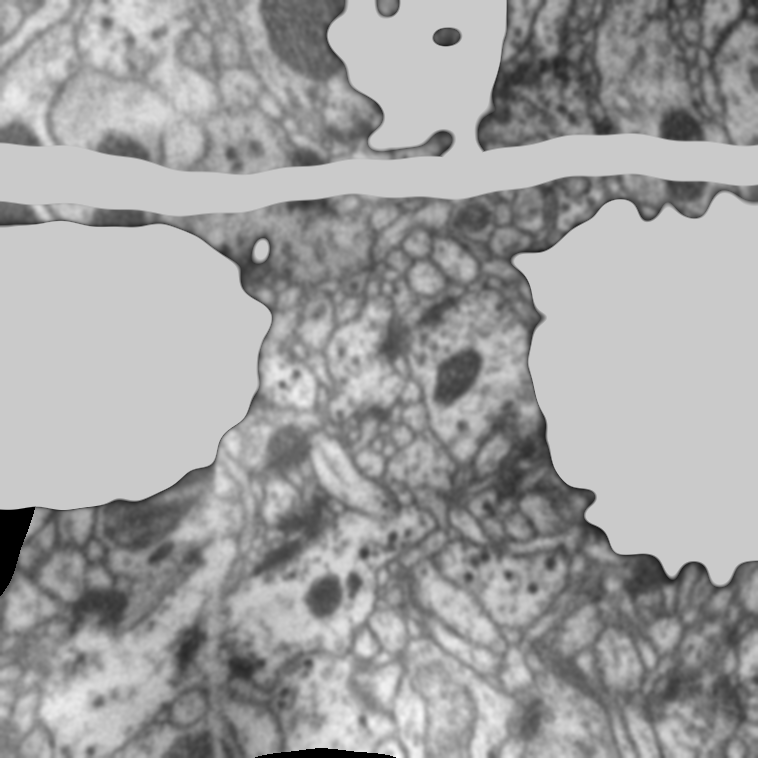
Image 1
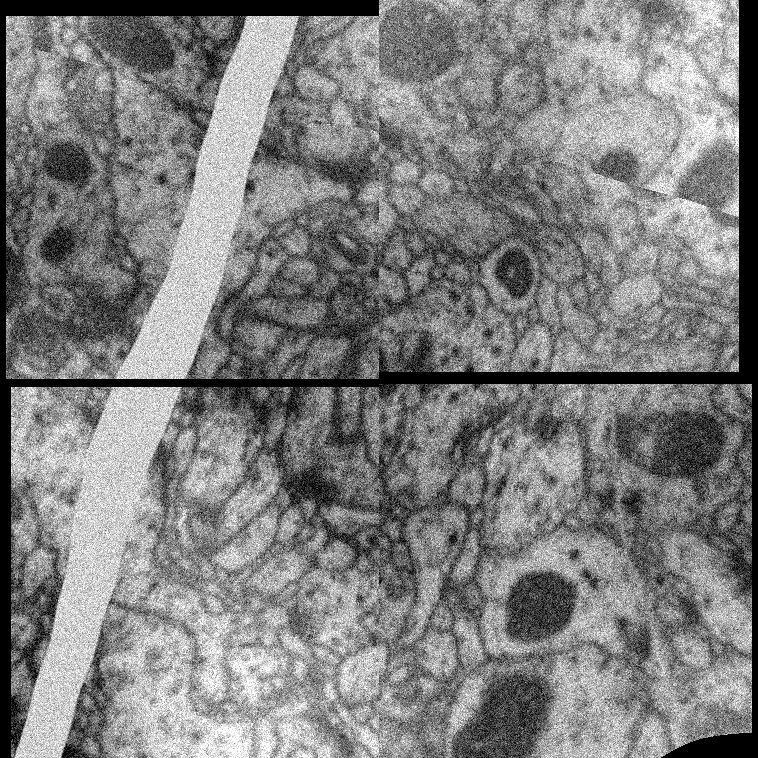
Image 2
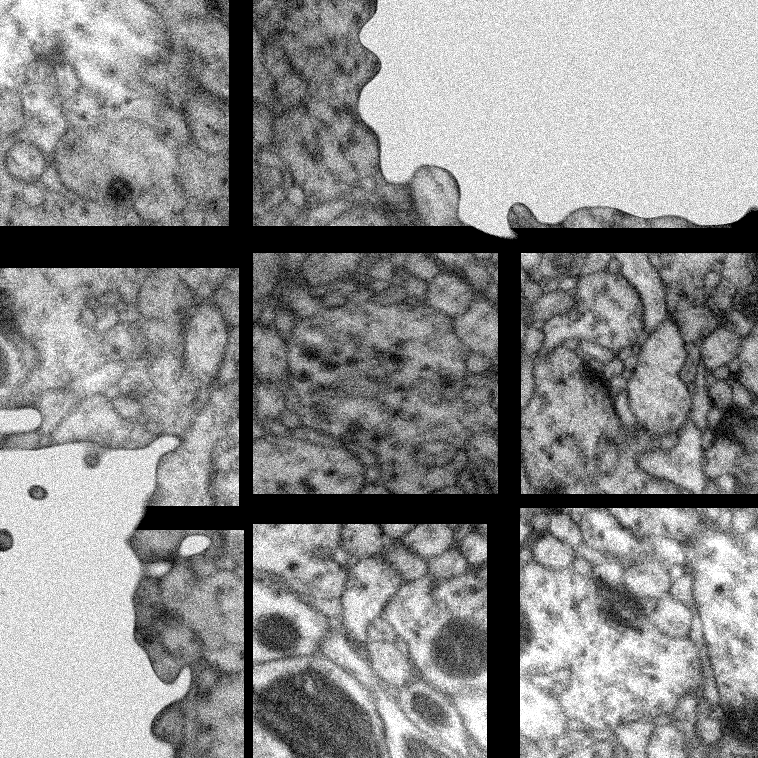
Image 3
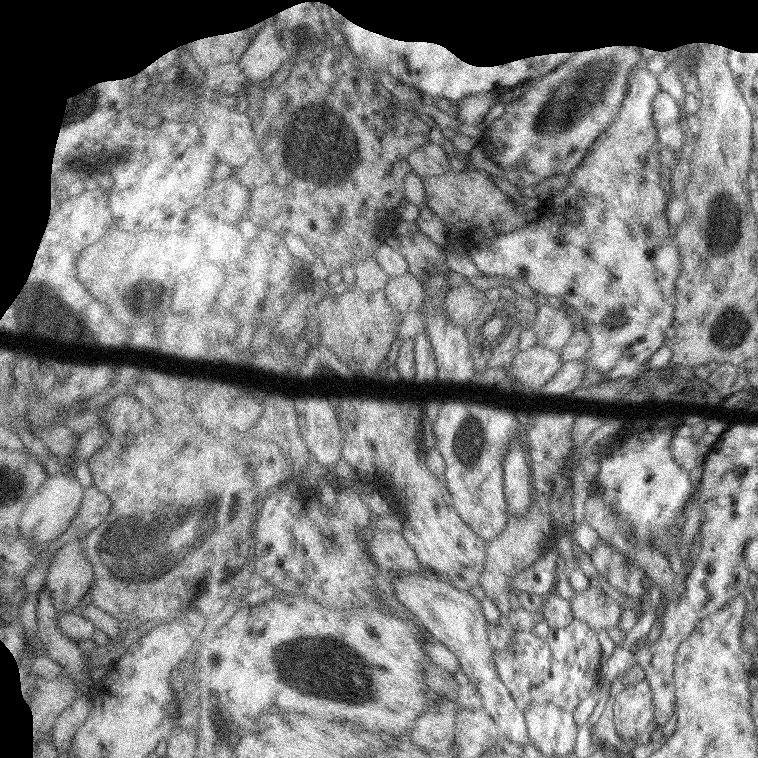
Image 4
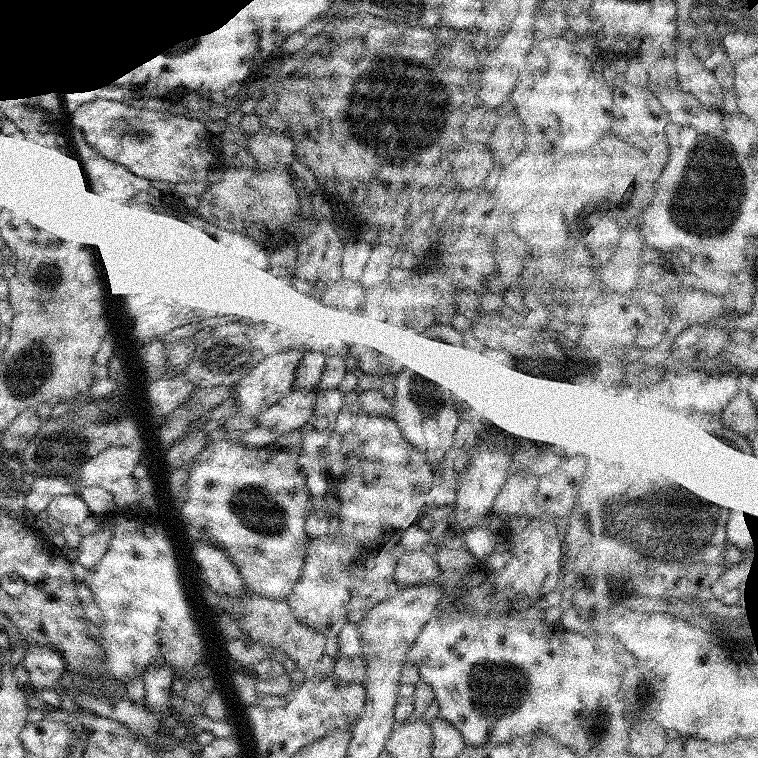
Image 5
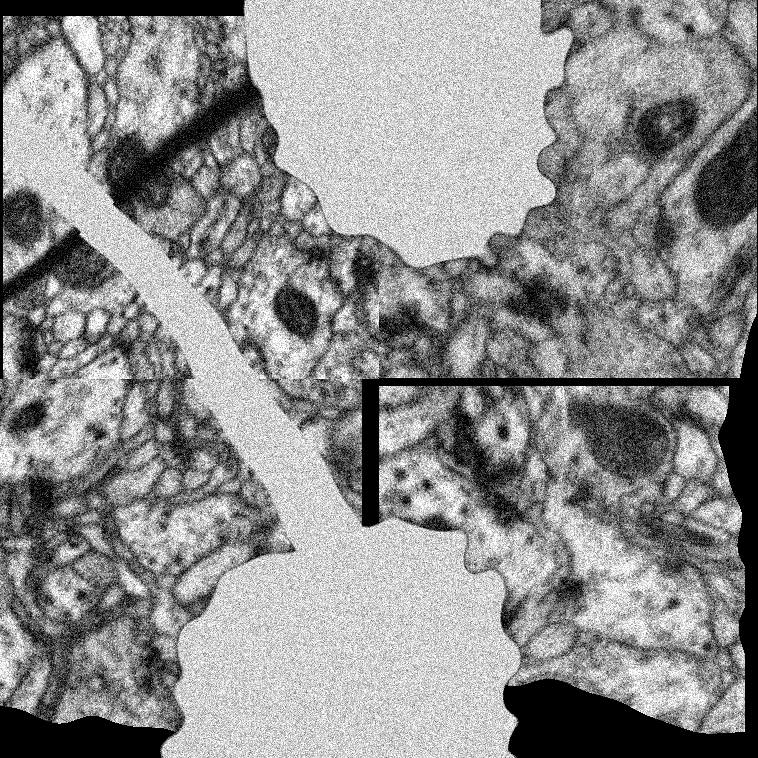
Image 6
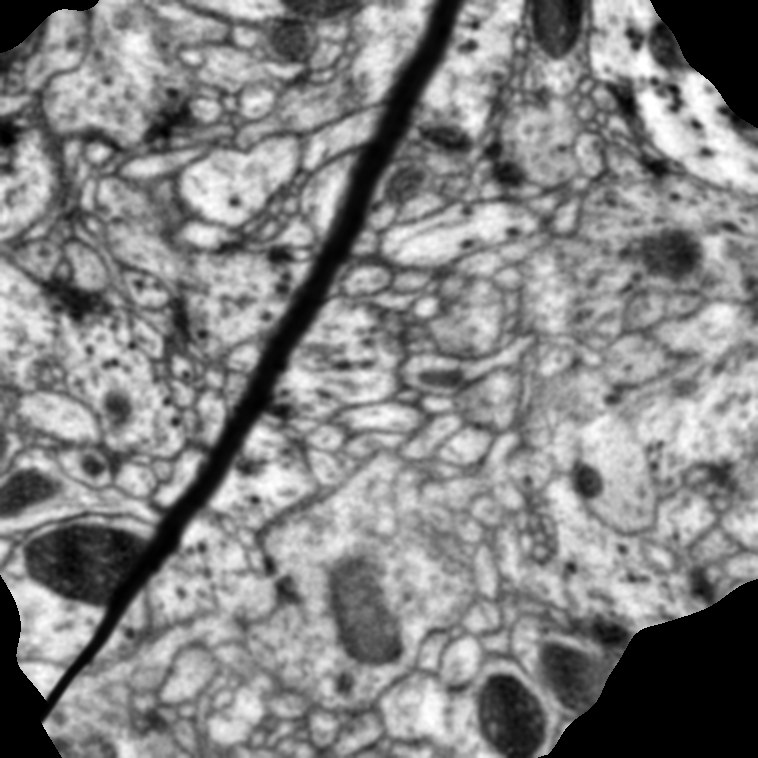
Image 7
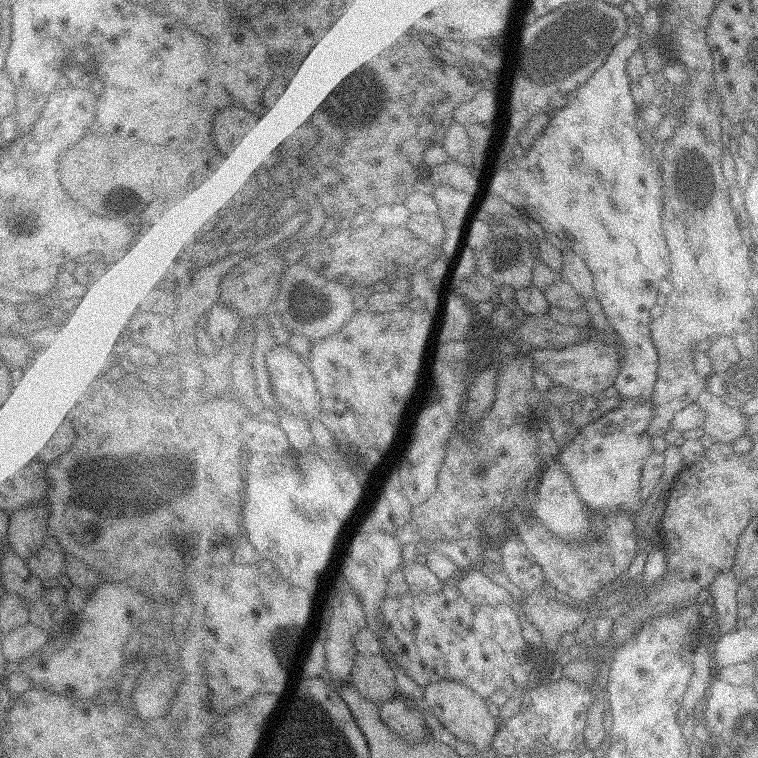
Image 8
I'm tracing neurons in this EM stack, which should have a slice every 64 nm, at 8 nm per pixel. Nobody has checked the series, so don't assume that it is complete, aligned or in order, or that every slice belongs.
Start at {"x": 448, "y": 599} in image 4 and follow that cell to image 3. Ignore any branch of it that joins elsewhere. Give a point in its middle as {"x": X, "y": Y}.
{"x": 429, "y": 539}

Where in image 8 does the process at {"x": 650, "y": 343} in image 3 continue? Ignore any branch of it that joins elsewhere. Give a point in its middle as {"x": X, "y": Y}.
{"x": 608, "y": 450}

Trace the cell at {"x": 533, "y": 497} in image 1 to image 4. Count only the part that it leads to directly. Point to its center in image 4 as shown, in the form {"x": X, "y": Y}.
{"x": 594, "y": 607}

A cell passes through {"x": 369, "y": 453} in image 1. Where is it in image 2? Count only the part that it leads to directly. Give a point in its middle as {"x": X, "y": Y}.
{"x": 469, "y": 485}

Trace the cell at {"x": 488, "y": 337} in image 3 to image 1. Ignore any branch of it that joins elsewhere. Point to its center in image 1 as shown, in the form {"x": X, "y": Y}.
{"x": 422, "y": 276}

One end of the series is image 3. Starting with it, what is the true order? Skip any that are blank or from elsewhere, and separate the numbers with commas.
3, 7, 8, 2, 4, 5, 6, 1

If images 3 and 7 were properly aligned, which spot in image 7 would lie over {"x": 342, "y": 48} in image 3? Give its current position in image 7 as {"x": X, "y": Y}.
{"x": 652, "y": 237}

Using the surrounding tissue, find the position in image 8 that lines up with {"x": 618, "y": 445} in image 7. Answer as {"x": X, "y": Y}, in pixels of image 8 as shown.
{"x": 152, "y": 162}

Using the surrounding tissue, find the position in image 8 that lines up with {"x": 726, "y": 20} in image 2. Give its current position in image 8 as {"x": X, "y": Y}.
{"x": 13, "y": 66}

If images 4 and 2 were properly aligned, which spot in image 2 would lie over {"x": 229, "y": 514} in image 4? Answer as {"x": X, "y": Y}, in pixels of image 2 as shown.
{"x": 607, "y": 436}

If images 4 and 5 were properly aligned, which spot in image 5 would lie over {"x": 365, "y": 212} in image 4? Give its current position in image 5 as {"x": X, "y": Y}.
{"x": 369, "y": 198}

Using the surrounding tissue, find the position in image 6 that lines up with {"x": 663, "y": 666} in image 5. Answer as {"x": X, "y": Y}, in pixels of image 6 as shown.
{"x": 601, "y": 570}

